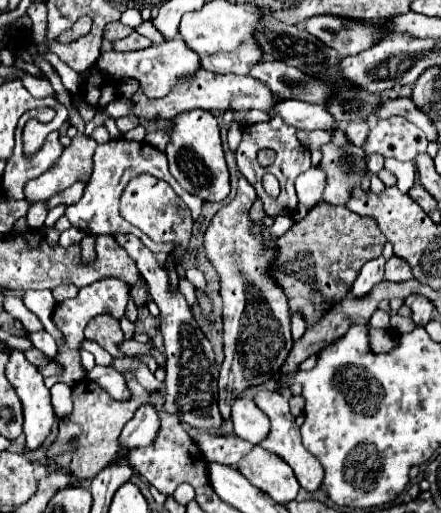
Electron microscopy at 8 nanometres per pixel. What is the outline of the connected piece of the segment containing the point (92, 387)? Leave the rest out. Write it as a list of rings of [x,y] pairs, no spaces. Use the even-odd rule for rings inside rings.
[[[127,377],[127,385],[133,393],[129,401],[115,401],[105,389],[101,389],[95,381],[83,379],[77,385],[73,385],[73,411],[69,417],[63,417],[59,421],[59,433],[55,441],[47,447],[47,459],[51,465],[55,465],[59,471],[67,471],[79,481],[93,479],[107,463],[111,463],[119,451],[119,433],[123,425],[133,417],[135,409],[141,403],[155,403],[161,409],[161,399],[151,399],[149,391],[145,391],[141,385],[135,385],[131,377]]]

